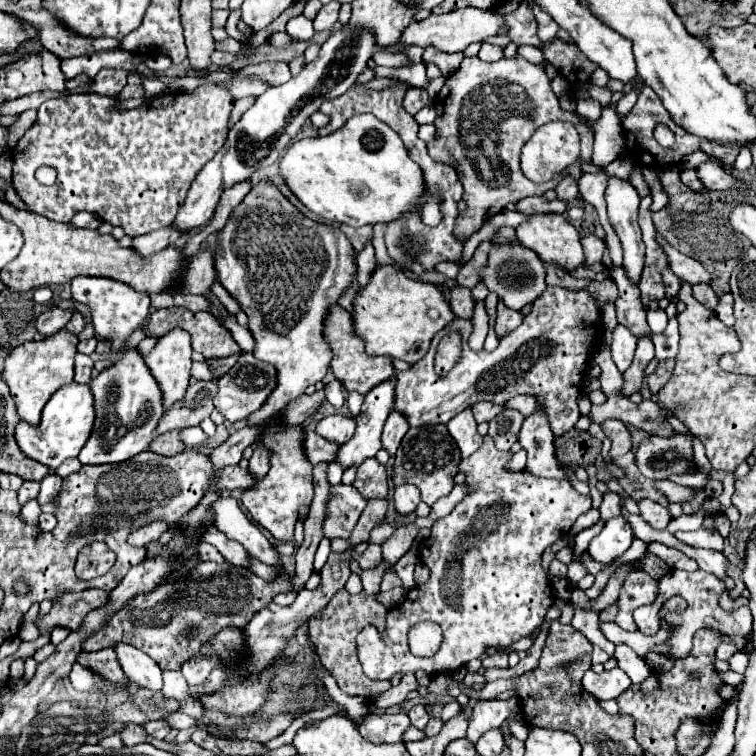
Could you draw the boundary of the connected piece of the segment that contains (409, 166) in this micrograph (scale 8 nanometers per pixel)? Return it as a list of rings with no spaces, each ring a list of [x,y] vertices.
[[[356,114],[342,128],[328,136],[302,138],[290,146],[290,150],[280,160],[280,174],[292,194],[316,216],[326,220],[344,222],[348,226],[364,226],[376,222],[396,220],[402,212],[408,212],[414,204],[424,202],[424,182],[420,166],[408,156],[400,136],[376,120],[372,114]]]

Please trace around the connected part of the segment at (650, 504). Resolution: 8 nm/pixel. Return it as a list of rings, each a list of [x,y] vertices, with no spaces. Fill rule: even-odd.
[[[642,498],[638,500],[638,508],[640,508],[640,516],[652,526],[652,528],[658,528],[658,530],[664,530],[666,524],[670,522],[670,512],[666,506],[654,502],[654,500],[648,500],[648,498]]]

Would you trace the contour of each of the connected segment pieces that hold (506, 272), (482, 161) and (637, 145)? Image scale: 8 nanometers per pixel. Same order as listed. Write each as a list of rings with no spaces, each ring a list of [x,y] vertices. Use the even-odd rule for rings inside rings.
[[[520,244],[514,248],[512,246],[492,248],[488,256],[488,266],[482,272],[482,282],[488,286],[488,290],[496,292],[498,298],[502,298],[508,304],[508,308],[514,310],[524,308],[528,302],[534,302],[542,294],[542,288],[546,288],[544,278],[546,270],[542,266],[542,260],[528,248],[522,248]]]
[[[520,56],[500,58],[492,64],[486,64],[480,58],[464,58],[460,68],[446,78],[442,92],[436,98],[436,108],[438,118],[434,125],[444,144],[442,150],[456,152],[456,160],[460,162],[458,176],[464,186],[462,200],[468,204],[466,216],[458,218],[456,224],[456,234],[460,238],[470,238],[490,216],[504,210],[508,202],[518,202],[520,198],[534,194],[542,196],[546,190],[554,188],[552,180],[534,184],[520,170],[522,144],[526,144],[542,124],[552,120],[572,122],[580,134],[580,157],[591,163],[594,134],[572,112],[560,108],[544,72],[544,64],[532,64]]]
[[[644,88],[644,90],[642,90],[642,94],[640,94],[638,102],[634,104],[634,108],[632,108],[626,116],[622,116],[620,122],[622,122],[624,134],[626,134],[626,154],[628,154],[636,164],[640,164],[640,166],[648,166],[648,168],[658,168],[658,170],[662,170],[662,168],[668,168],[668,166],[678,164],[684,156],[700,150],[700,138],[698,138],[696,134],[686,132],[686,130],[680,128],[678,124],[674,124],[670,112],[664,108],[662,100],[658,98],[658,94],[656,94],[652,88]],[[658,122],[664,122],[664,124],[676,134],[676,144],[674,144],[674,148],[662,148],[662,146],[654,140],[652,130],[654,130],[654,126],[656,126]]]

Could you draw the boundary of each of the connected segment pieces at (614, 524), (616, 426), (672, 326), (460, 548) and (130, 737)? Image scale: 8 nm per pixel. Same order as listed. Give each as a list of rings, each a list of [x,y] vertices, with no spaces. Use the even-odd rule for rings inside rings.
[[[616,516],[606,522],[604,530],[596,538],[592,538],[588,546],[588,554],[598,562],[608,564],[614,558],[622,556],[630,548],[632,540],[634,538],[630,524],[622,516]]]
[[[616,418],[604,420],[602,428],[604,428],[606,436],[612,440],[612,450],[610,450],[612,458],[618,458],[632,450],[632,432],[622,420],[616,420]]]
[[[670,316],[668,320],[668,328],[664,330],[664,334],[654,336],[652,338],[654,346],[656,346],[656,360],[674,360],[678,354],[678,322],[676,316]]]
[[[484,436],[484,442],[482,442],[480,450],[474,452],[470,458],[466,458],[466,460],[460,462],[460,468],[458,468],[458,470],[460,470],[462,474],[466,474],[466,482],[464,482],[464,484],[468,486],[468,494],[466,494],[466,498],[464,498],[462,502],[456,504],[456,508],[454,508],[448,516],[438,518],[438,520],[432,524],[430,538],[424,542],[424,548],[418,548],[420,560],[422,560],[426,566],[430,566],[430,580],[428,580],[426,584],[422,584],[422,586],[412,588],[412,590],[406,594],[406,600],[404,600],[402,604],[392,606],[392,608],[388,610],[388,614],[386,614],[386,640],[380,638],[380,634],[378,634],[378,630],[376,630],[374,624],[368,624],[368,626],[358,634],[358,640],[356,640],[356,642],[358,642],[358,658],[362,660],[364,674],[366,674],[368,678],[374,678],[374,680],[390,680],[394,674],[402,674],[402,676],[404,676],[404,674],[408,674],[408,672],[414,674],[414,672],[418,672],[418,670],[424,670],[424,672],[428,672],[428,674],[442,674],[442,672],[446,670],[446,672],[452,674],[454,670],[458,670],[458,668],[462,668],[464,664],[468,664],[472,658],[482,658],[482,656],[486,654],[486,648],[500,646],[502,650],[506,650],[510,644],[514,644],[516,640],[520,640],[520,638],[524,638],[524,636],[530,636],[532,630],[534,630],[536,626],[540,626],[542,618],[546,616],[548,608],[550,608],[552,602],[554,602],[554,588],[550,586],[550,578],[546,576],[546,572],[544,572],[544,568],[542,568],[542,554],[544,554],[544,550],[546,550],[548,546],[552,546],[558,538],[564,538],[564,536],[570,532],[570,528],[572,528],[572,524],[576,522],[576,518],[578,518],[580,514],[584,514],[584,512],[590,510],[592,500],[590,500],[590,496],[578,494],[578,492],[572,488],[572,484],[566,482],[566,480],[540,478],[540,476],[534,476],[534,474],[530,474],[530,472],[526,472],[526,470],[522,470],[522,472],[510,472],[510,470],[506,468],[506,464],[508,464],[510,460],[512,460],[512,452],[510,452],[510,450],[508,450],[508,452],[500,452],[500,450],[494,446],[494,440],[492,440],[490,436]],[[424,620],[430,620],[430,622],[440,624],[440,628],[442,628],[442,632],[444,632],[444,640],[442,640],[438,652],[436,652],[434,656],[430,656],[430,658],[414,656],[414,654],[410,652],[410,648],[408,648],[408,630],[410,630],[414,624],[424,622]]]
[[[126,724],[126,726],[118,732],[118,736],[122,738],[124,746],[134,746],[134,744],[146,742],[146,740],[150,738],[148,732],[146,732],[142,726],[136,726],[136,724]]]

